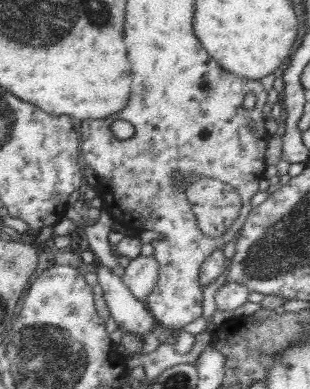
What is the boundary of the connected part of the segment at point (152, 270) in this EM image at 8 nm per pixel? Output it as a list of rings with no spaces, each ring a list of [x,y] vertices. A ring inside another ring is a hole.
[[[140,255],[131,259],[128,266],[124,267],[121,279],[133,296],[144,303],[159,281],[159,272],[160,265],[153,255]]]

